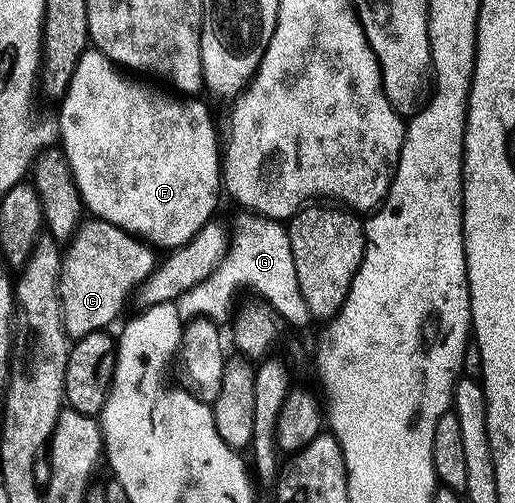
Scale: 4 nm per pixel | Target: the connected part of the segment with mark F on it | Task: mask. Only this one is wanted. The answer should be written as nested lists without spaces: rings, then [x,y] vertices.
[[[89,50],[84,54],[81,58],[81,62],[77,66],[77,70],[73,74],[73,82],[67,88],[66,96],[62,97],[61,105],[63,104],[63,113],[57,117],[57,123],[59,126],[59,135],[61,137],[61,149],[64,155],[67,157],[68,166],[72,170],[72,174],[75,176],[76,186],[79,188],[79,192],[82,196],[82,203],[85,205],[86,211],[92,212],[95,216],[100,216],[103,220],[115,220],[111,222],[122,222],[124,225],[127,224],[151,224],[151,236],[150,239],[152,241],[155,240],[163,240],[163,244],[167,247],[167,250],[174,250],[177,248],[184,248],[187,246],[190,240],[195,239],[195,235],[200,232],[201,230],[205,230],[205,226],[209,223],[212,223],[216,219],[215,210],[219,206],[219,192],[221,196],[221,136],[218,136],[215,133],[215,128],[213,125],[210,124],[211,120],[211,112],[209,109],[206,108],[205,105],[202,104],[202,99],[199,98],[176,98],[170,91],[164,90],[162,87],[159,88],[146,88],[143,84],[138,84],[138,79],[132,78],[130,75],[124,74],[120,69],[116,66],[114,62],[110,58],[105,55],[103,52],[97,52],[94,50]]]

